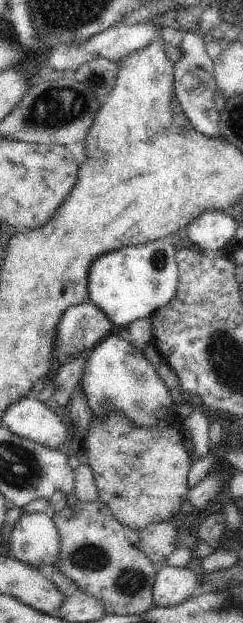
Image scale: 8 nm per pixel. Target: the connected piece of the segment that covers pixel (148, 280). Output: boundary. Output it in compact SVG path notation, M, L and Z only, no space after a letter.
M162 238L101 255L89 267L88 301L99 307L116 327L150 317L176 295L179 284L177 252L178 247Z

